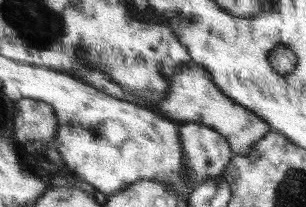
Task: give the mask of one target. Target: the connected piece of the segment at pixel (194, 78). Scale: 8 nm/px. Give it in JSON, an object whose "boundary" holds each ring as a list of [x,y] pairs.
{"boundary":[[[194,62],[184,63],[174,71],[166,98],[155,109],[160,115],[178,123],[198,122],[212,127],[228,139],[233,155],[248,155],[252,145],[264,137],[272,126],[256,119],[247,107],[240,106],[228,98],[212,80],[208,72]]]}

